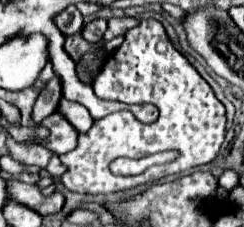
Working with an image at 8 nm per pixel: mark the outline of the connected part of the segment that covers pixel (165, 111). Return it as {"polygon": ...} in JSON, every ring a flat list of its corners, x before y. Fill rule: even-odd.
{"polygon":[[147,18,141,20,139,26,127,30,125,34,125,42,105,60,101,72,95,76,93,80,93,90,99,98,105,100,119,100,119,102,131,102,131,104,155,104,159,108,159,118,153,124,143,124,139,122,135,116,105,116,101,120,95,120,89,132,79,132,79,142,77,148,59,156,63,166,67,166,67,172,61,176,61,182,67,190,71,192,79,192,79,194,109,194,115,190,127,190,133,188,137,184,149,184,153,180,159,180,163,176,169,174,177,174,177,172,185,172,193,166,201,166,211,162,217,152,219,146,225,140,227,134,227,116,225,116,225,106,215,98,211,86,201,78,201,74,189,64,189,60,175,50,175,46,171,44,169,36,165,34,161,22],[163,150,179,150,181,158,175,162,169,162,165,166,153,166,149,170,145,170,139,176,111,176,109,164,117,158,117,156,129,156,129,158,143,158,149,156,153,152,163,152]]}

